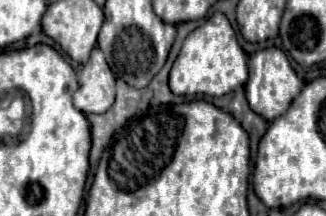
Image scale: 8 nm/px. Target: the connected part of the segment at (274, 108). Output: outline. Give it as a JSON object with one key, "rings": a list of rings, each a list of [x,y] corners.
{"rings":[[[274,46],[254,52],[248,60],[248,68],[250,68],[250,78],[246,82],[248,104],[256,114],[260,114],[268,122],[272,122],[274,118],[282,116],[288,110],[290,102],[298,96],[304,82],[298,78],[298,74],[290,66],[288,56],[280,48],[274,48]]]}

